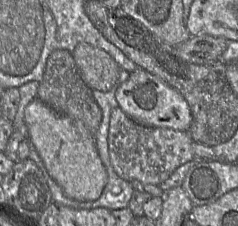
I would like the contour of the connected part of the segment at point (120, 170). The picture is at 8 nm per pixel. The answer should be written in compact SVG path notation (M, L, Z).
M117 106L110 116L108 149L116 174L128 181L160 186L181 165L195 159L193 140L187 131L170 128L147 127L131 119Z

